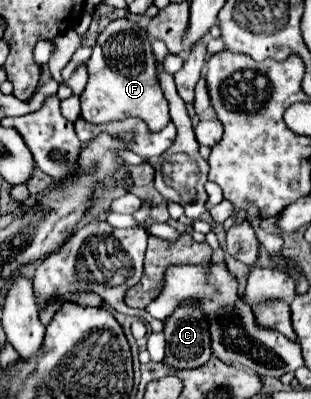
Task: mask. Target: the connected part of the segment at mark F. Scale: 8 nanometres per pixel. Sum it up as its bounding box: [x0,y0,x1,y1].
[80,20,170,132]

